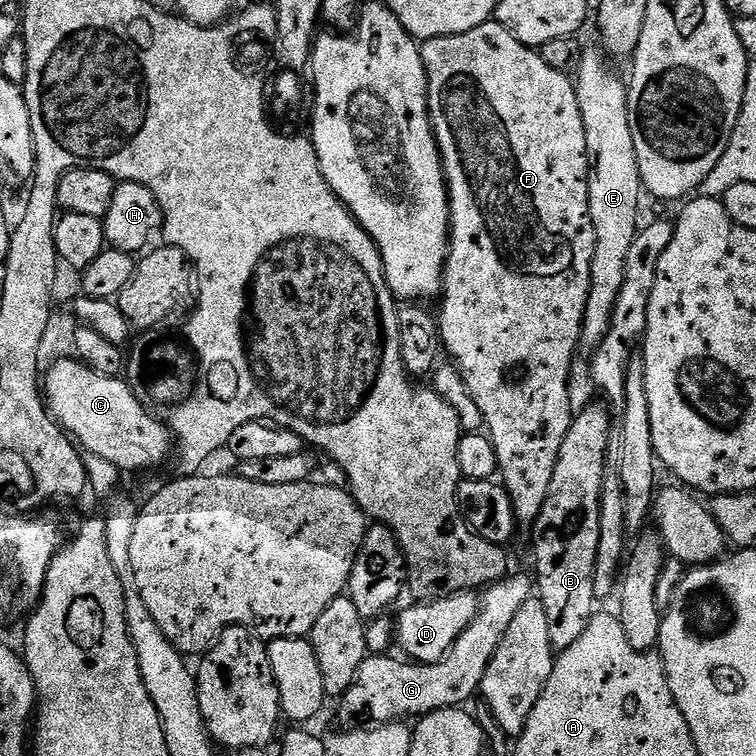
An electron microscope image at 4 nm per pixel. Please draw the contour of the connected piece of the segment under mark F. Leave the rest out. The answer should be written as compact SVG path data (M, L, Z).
M489 22L470 30L466 34L454 34L453 36L439 36L433 40L423 41L420 56L424 60L424 69L428 75L428 113L432 115L432 129L436 135L436 141L440 147L440 162L444 166L444 178L448 181L448 205L452 211L452 227L450 229L450 247L448 249L448 261L444 264L444 287L442 289L442 299L439 301L440 312L438 311L439 336L443 351L452 355L451 363L455 365L464 379L465 390L470 398L477 404L484 418L483 427L494 446L494 454L500 463L498 469L499 479L502 481L508 496L514 506L517 525L528 526L535 525L538 514L542 514L542 506L546 502L546 494L550 494L550 478L554 478L554 462L558 462L558 454L562 450L562 438L572 425L574 407L572 408L572 388L568 383L572 380L572 363L576 360L576 352L580 348L580 335L584 329L584 315L586 314L586 302L592 289L592 263L594 262L594 246L596 245L596 235L594 234L594 222L590 218L590 206L588 205L588 151L586 150L586 126L582 118L582 110L578 106L578 94L576 86L571 75L554 70L554 66L546 66L546 62L541 58L539 51L535 48L527 48L506 26L495 22Z

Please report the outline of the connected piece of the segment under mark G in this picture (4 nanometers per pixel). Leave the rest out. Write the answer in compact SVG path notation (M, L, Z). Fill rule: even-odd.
M509 574L503 580L499 580L497 584L491 585L483 593L480 601L480 613L476 615L476 621L458 638L458 642L449 650L446 658L442 658L437 664L417 664L404 658L395 660L392 654L369 655L368 659L362 662L356 675L356 681L352 683L352 689L344 693L342 697L344 705L340 708L341 718L348 720L352 715L365 716L366 719L373 720L370 722L377 726L391 721L400 722L408 718L404 716L419 718L438 710L467 705L467 700L472 695L475 697L479 693L480 683L486 674L486 666L490 666L490 658L494 658L506 630L510 630L510 622L514 622L514 614L518 614L518 610L522 610L524 603L533 599L533 596L534 580L531 575Z

